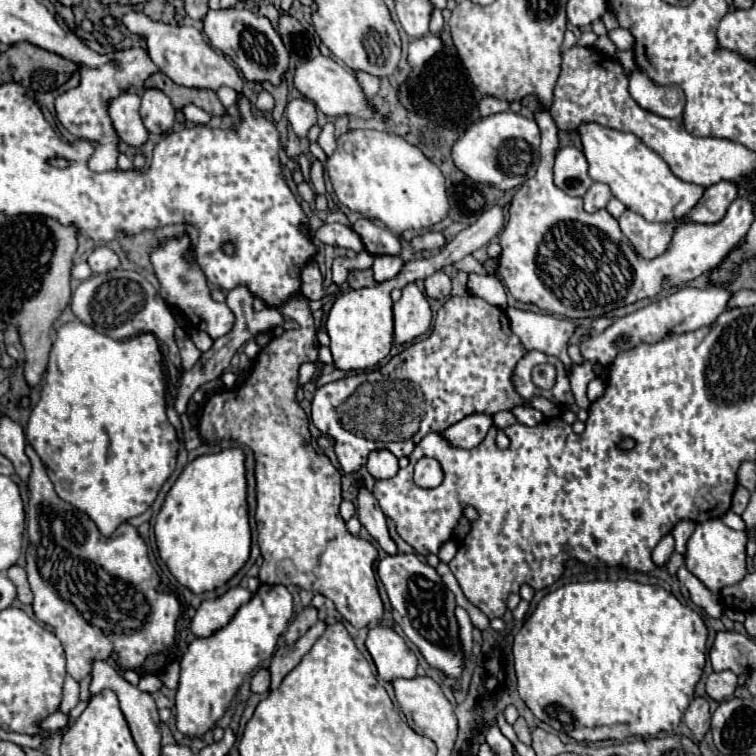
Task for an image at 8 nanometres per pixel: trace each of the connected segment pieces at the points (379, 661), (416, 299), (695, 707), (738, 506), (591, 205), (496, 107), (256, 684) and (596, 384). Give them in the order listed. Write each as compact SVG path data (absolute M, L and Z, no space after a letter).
M373 625L365 641L367 651L371 653L379 677L393 681L397 677L415 677L417 675L417 657L413 651L407 651L407 643L391 627Z
M415 283L405 285L401 293L401 299L393 303L395 343L409 343L415 337L427 333L431 325L431 307Z
M695 697L691 701L691 705L687 707L685 715L683 715L685 725L691 729L693 737L697 741L701 741L705 737L705 733L711 729L711 713L709 713L709 703L703 697Z
M737 487L735 489L735 495L733 495L733 511L737 513L737 515L743 515L743 509L745 509L745 505L747 505L747 501L749 501L749 491L745 489L745 487Z
M593 183L583 199L585 199L585 211L595 213L607 205L607 201L611 199L611 189L605 183Z
M483 97L481 103L479 103L479 111L483 117L489 117L493 113L501 113L501 111L507 111L509 109L509 103L507 101L499 101L499 99L493 99L493 97Z
M261 667L251 681L251 691L253 693L267 693L269 691L269 669Z
M595 378L588 385L587 396L590 402L594 402L601 397L605 391L605 383L600 378Z

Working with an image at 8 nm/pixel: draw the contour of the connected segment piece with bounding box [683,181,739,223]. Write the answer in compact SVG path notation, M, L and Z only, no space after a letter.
M721 181L717 185L711 185L705 189L701 201L693 207L693 211L683 219L683 221L695 221L695 223L717 223L727 207L731 205L731 201L737 197L737 187Z

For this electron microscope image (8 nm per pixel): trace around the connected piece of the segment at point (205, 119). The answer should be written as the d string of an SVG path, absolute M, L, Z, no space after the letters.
M187 105L187 107L183 109L183 113L185 113L185 119L187 119L187 121L199 123L199 125L209 125L209 121L211 121L211 117L209 117L203 109L199 109L199 107L195 107L195 105Z

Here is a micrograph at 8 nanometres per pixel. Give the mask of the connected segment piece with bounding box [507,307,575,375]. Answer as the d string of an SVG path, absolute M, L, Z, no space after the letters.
M509 307L509 321L513 333L519 337L525 349L535 349L541 353L549 353L559 357L564 364L567 375L571 369L572 360L568 356L568 341L575 331L575 325L569 319L553 317L547 313L531 313Z

